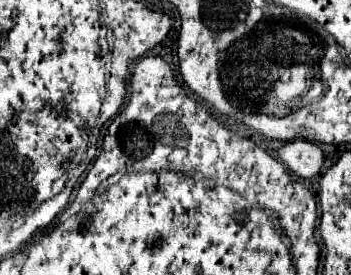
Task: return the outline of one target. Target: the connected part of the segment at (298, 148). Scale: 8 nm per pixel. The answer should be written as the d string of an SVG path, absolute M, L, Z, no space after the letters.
M289 141L277 151L277 155L289 171L303 179L315 177L323 167L323 151L309 141Z

